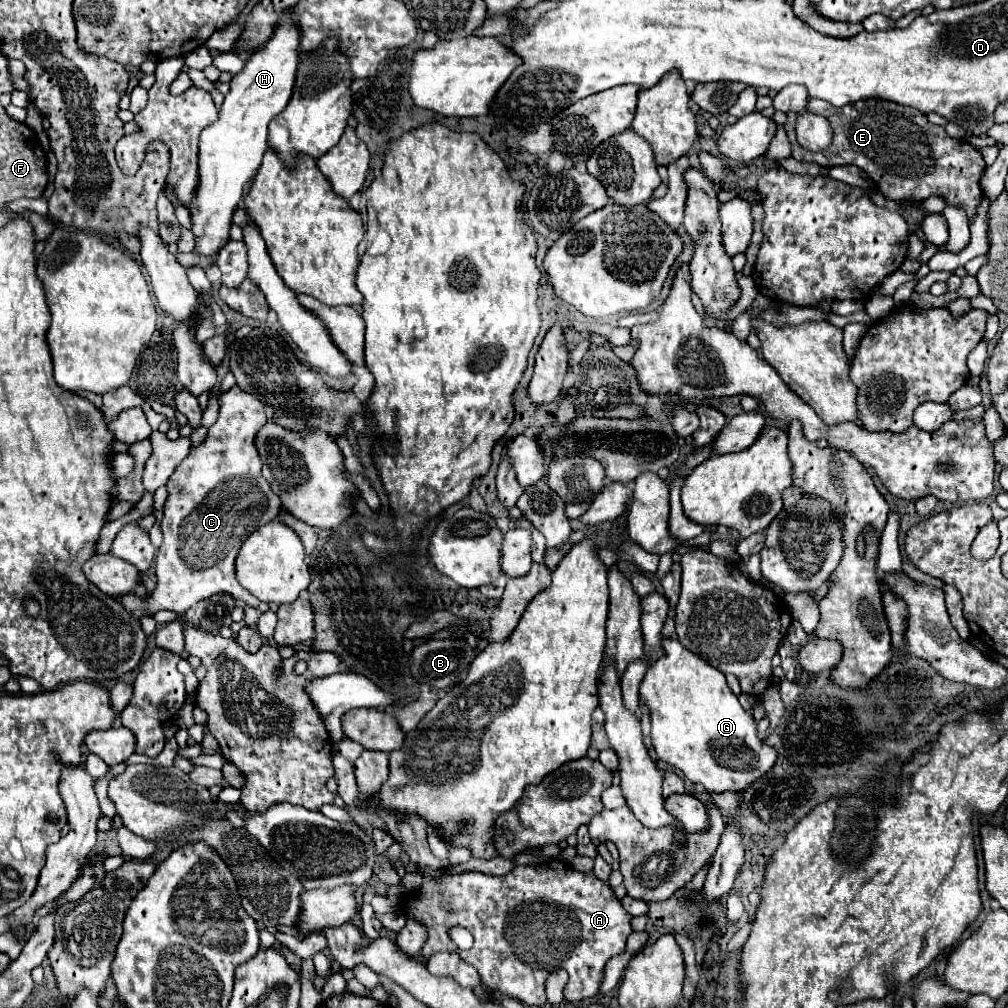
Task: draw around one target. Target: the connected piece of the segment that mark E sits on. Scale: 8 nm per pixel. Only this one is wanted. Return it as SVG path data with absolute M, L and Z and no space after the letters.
M808 98L806 108L810 110L810 114L822 114L830 122L834 138L830 146L826 150L820 150L818 154L814 154L812 150L802 150L794 134L798 114L788 114L786 132L792 144L792 156L796 160L816 162L828 168L854 164L868 172L886 200L920 202L930 196L938 196L946 202L946 206L962 208L968 214L968 220L976 216L976 210L984 198L980 176L986 168L986 162L980 150L972 144L950 138L942 126L930 124L924 114L918 114L918 110L886 100L870 98L844 108L836 108L830 106L826 100Z

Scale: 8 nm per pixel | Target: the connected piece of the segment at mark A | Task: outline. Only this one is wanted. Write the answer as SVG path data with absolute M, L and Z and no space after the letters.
M548 860L548 862L536 864L536 866L518 866L518 868L510 870L508 874L504 874L504 878L502 878L502 876L486 876L486 874L482 874L482 872L464 872L464 874L444 876L444 878L440 878L440 880L436 880L436 878L424 878L420 890L418 890L412 898L408 898L402 908L404 908L404 914L406 914L408 920L414 918L416 922L424 922L424 926L426 926L426 930L428 930L428 940L424 942L424 946L422 946L422 950L420 950L420 956L422 956L422 958L428 958L428 956L432 956L432 954L436 954L436 952L456 952L456 946L454 946L454 942L448 938L446 930L448 930L450 926L464 926L464 928L468 928L470 934L474 936L474 946L472 946L470 950L458 950L458 954L460 954L460 958L462 958L464 962L468 962L470 966L474 966L474 968L478 970L478 974L480 974L480 978L482 978L482 984L484 984L488 990L492 990L492 992L500 992L500 994L504 994L504 996L518 998L520 1002L532 1004L532 1006L544 1006L544 1004L546 1004L544 980L546 980L546 976L548 976L550 972L556 972L556 970L560 970L560 968L564 968L564 970L570 974L570 980L568 980L568 1000L570 1000L570 1002L580 1002L580 1000L584 1000L584 998L592 998L594 994L598 994L598 988L600 988L600 982L602 982L604 964L606 964L612 956L618 956L618 954L622 954L622 950L626 950L626 938L628 938L628 934L632 932L632 928L630 928L630 914L626 914L626 912L622 910L620 900L614 898L614 892L612 892L602 880L598 880L598 878L594 876L594 872L588 872L588 874L586 874L586 872L578 872L578 870L574 870L570 864L566 864L566 862L562 862L562 860Z

